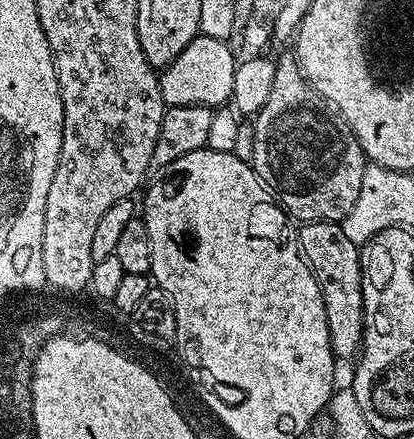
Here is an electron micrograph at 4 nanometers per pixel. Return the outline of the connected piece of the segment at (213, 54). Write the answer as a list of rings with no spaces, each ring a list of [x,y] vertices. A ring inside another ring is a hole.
[[[197,35],[178,57],[174,57],[169,67],[159,72],[165,108],[198,105],[217,109],[225,106],[232,98],[237,64],[237,56],[225,40]]]

